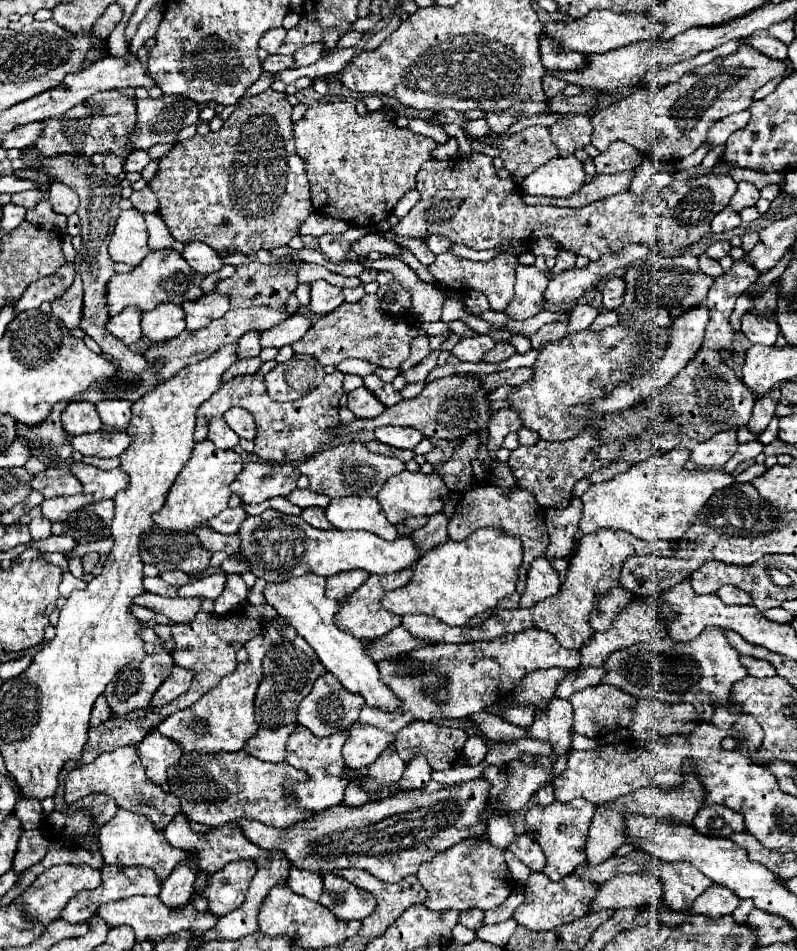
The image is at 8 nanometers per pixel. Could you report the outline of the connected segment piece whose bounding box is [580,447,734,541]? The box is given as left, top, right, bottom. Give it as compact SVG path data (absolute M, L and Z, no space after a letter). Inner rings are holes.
M678 447L668 453L650 457L634 463L626 473L616 475L610 481L592 485L584 495L584 513L580 529L584 533L606 529L624 529L640 539L682 539L690 525L696 523L700 509L708 503L714 491L734 483L734 477L710 469L710 471L688 471L684 465L690 457L688 447Z

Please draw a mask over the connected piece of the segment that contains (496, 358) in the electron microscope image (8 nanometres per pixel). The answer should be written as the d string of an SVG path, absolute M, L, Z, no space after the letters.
M496 343L496 347L494 347L494 351L490 351L490 353L486 353L484 357L482 357L482 361L484 363L500 363L500 361L506 361L510 355L514 355L514 347L510 347L510 343Z

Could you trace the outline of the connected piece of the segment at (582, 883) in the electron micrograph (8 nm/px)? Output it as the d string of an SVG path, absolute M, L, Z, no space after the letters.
M530 873L528 881L524 885L524 903L514 911L514 919L520 925L530 927L534 931L550 931L560 925L572 923L574 919L578 919L590 911L590 905L596 897L598 887L600 887L598 883L588 881L588 879L580 879L574 873L558 883L550 881L544 873Z

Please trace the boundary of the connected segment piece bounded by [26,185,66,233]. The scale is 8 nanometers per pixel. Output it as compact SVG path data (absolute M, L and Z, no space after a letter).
M40 185L38 187L42 191L42 199L36 207L28 209L26 213L26 221L28 223L34 223L42 229L48 229L48 231L58 231L58 233L64 233L66 229L66 217L54 213L54 209L50 207L50 201L48 201L48 191L50 191L50 185Z

